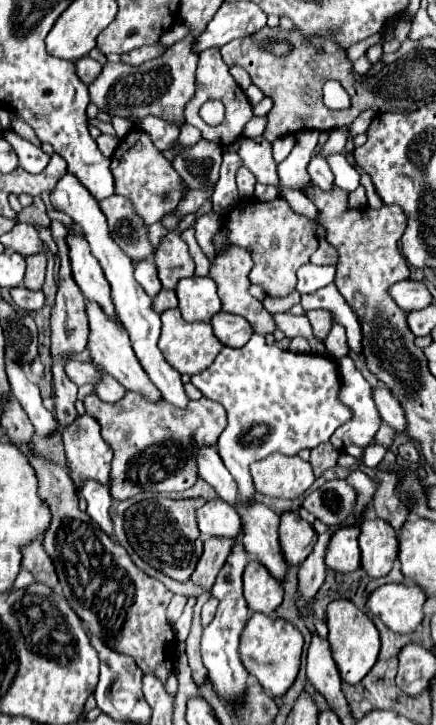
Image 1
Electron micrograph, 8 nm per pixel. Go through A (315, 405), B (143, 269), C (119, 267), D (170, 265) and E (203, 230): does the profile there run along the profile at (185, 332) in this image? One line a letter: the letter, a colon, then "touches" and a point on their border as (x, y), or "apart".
A: touches (209, 365)
B: apart
C: touches (162, 352)
D: apart
E: apart

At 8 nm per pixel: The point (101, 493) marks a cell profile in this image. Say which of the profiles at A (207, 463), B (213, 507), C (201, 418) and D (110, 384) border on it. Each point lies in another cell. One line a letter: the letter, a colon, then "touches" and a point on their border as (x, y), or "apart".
A: apart
B: apart
C: touches (109, 492)
D: apart

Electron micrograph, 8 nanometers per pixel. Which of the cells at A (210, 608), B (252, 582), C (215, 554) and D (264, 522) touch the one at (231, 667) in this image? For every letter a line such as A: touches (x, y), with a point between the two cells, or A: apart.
A: touches (216, 610)
B: touches (243, 587)
C: touches (223, 565)
D: touches (244, 546)

